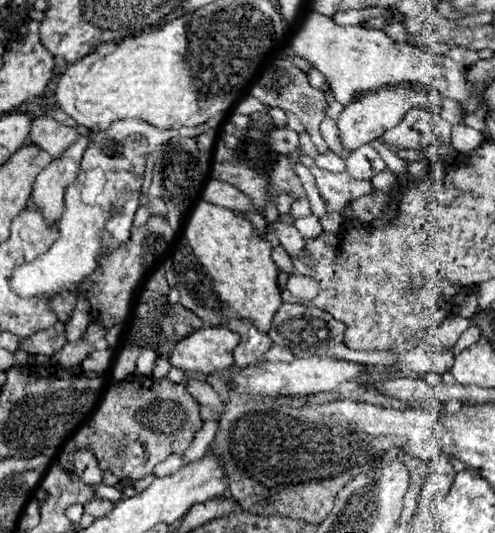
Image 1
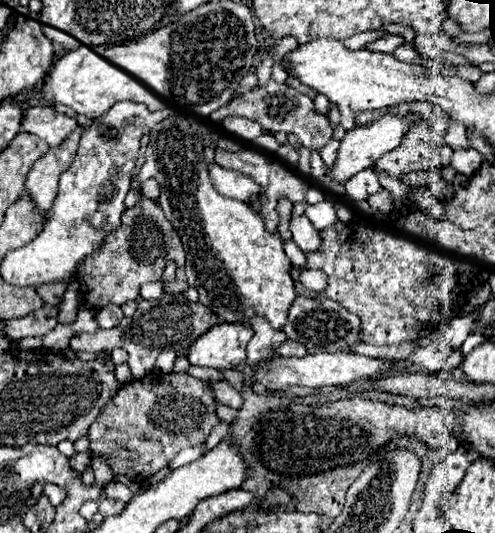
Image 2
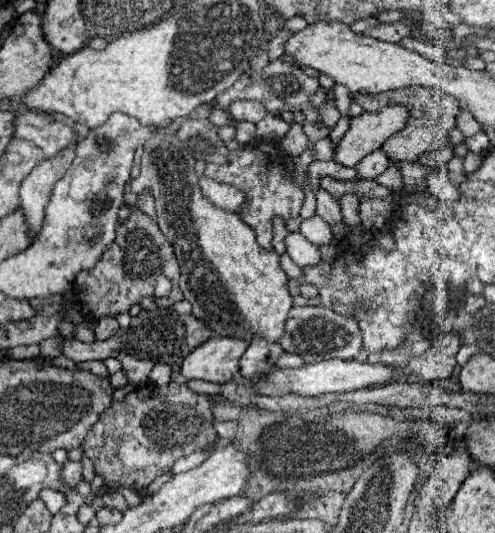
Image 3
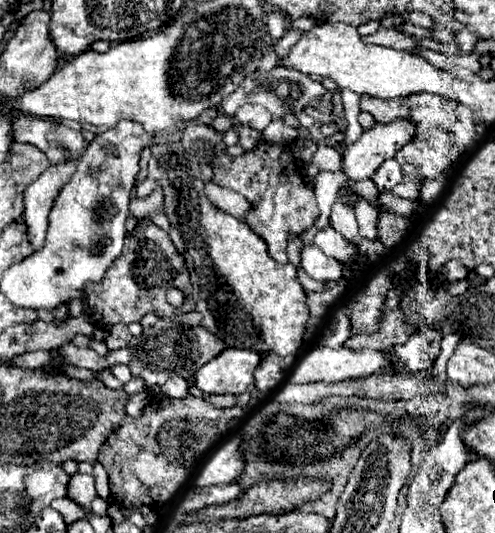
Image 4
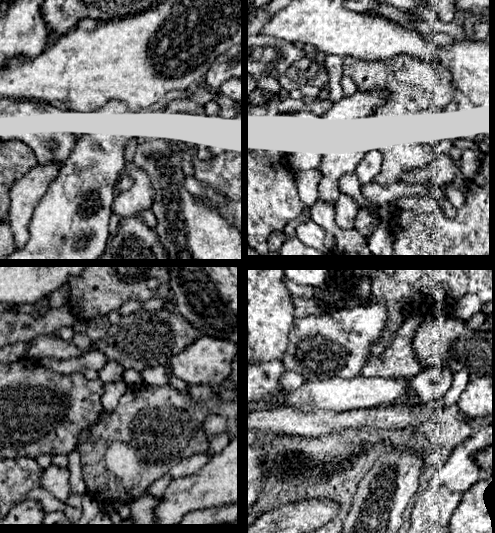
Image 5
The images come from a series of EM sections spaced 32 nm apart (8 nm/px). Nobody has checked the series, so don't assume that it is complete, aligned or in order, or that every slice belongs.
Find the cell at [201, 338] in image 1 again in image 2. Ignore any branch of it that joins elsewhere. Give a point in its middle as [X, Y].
[224, 347]

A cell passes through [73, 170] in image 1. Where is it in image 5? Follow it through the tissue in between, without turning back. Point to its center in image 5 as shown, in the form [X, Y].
[32, 188]

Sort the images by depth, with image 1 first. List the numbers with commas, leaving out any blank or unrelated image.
1, 2, 3, 4, 5

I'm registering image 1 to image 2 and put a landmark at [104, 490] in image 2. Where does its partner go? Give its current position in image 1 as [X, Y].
[90, 492]

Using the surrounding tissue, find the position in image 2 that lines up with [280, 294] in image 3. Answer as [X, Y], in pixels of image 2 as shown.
[285, 283]

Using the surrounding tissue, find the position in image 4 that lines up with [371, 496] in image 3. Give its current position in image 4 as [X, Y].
[365, 491]

